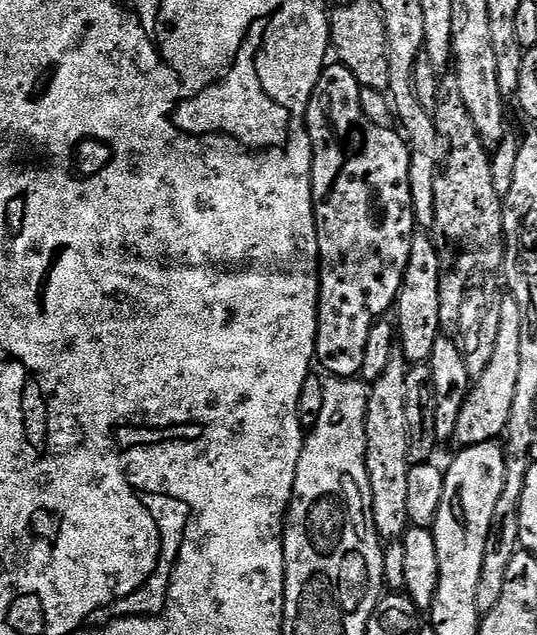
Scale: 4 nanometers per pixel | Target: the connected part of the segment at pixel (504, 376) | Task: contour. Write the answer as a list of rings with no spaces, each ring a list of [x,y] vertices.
[[[508,295],[502,296],[500,303],[501,322],[495,339],[495,351],[485,370],[472,382],[455,423],[452,440],[461,447],[500,438],[508,428],[511,407],[515,403],[515,383],[519,383],[519,303],[515,303],[515,299]]]

